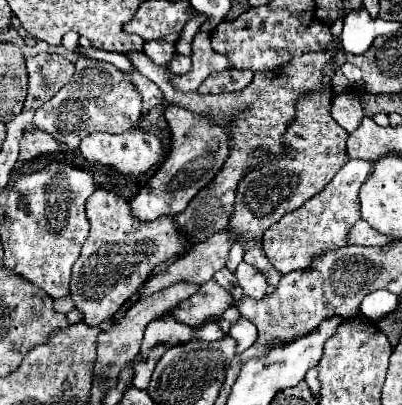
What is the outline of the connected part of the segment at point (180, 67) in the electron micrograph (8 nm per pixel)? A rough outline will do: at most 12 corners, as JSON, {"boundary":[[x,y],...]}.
{"boundary":[[181,54],[173,56],[169,70],[185,74],[191,68],[191,58]]}

